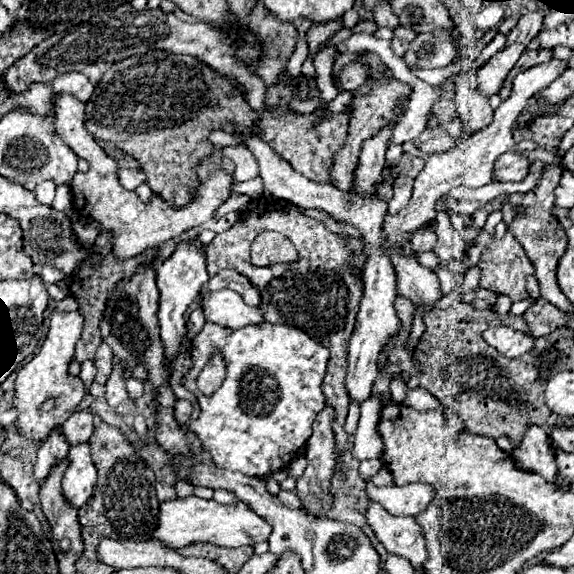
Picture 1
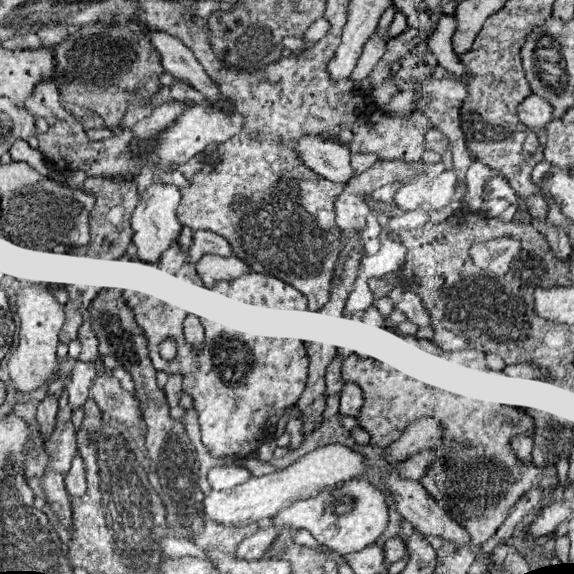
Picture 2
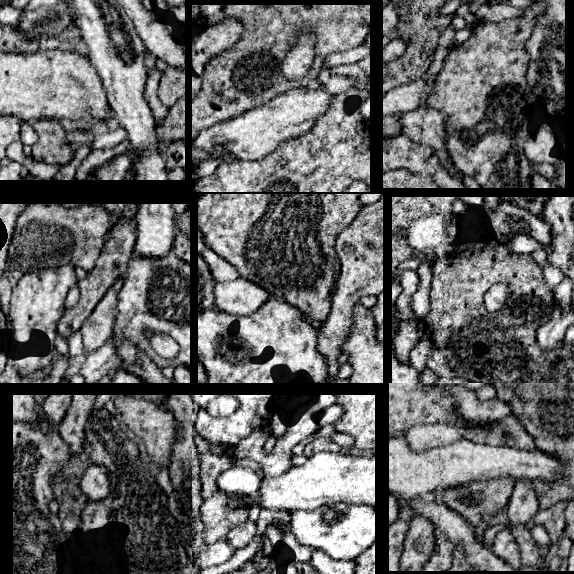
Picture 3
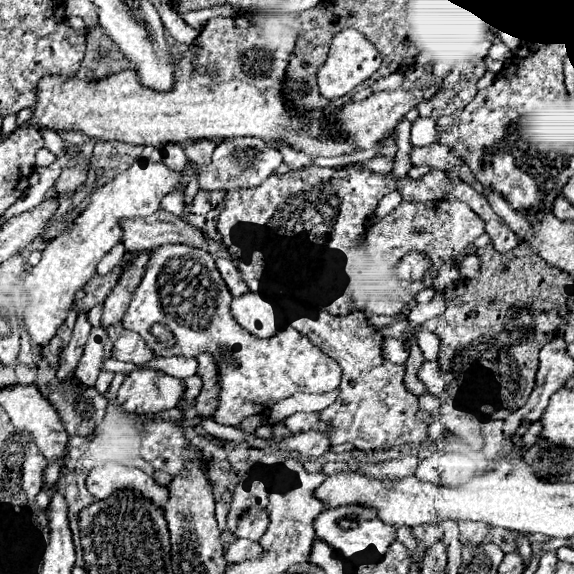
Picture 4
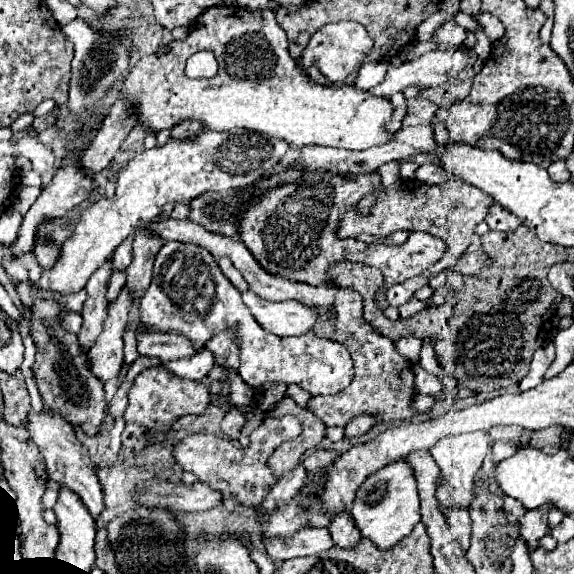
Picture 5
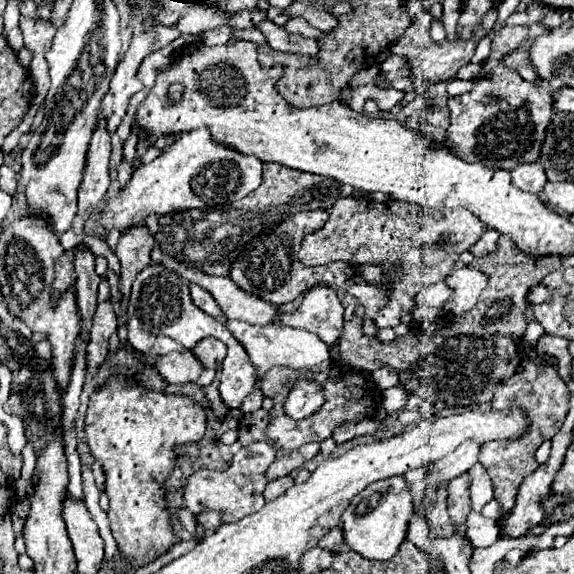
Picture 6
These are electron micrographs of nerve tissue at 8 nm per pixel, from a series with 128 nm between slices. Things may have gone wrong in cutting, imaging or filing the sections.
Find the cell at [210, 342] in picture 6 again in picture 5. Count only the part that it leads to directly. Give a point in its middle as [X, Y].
[226, 350]

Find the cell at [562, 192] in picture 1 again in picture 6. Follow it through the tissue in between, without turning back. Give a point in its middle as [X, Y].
[569, 199]

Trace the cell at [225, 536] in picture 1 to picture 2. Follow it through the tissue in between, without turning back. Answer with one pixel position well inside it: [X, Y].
[323, 468]

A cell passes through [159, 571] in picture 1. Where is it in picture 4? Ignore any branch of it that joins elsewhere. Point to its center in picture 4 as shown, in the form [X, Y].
[239, 550]

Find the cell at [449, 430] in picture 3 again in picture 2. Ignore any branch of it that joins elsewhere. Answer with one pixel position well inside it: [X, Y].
[425, 434]

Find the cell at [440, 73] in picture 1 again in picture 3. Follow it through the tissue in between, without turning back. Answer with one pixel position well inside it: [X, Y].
[395, 48]

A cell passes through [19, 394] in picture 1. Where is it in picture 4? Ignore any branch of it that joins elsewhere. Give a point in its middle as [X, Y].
[67, 263]

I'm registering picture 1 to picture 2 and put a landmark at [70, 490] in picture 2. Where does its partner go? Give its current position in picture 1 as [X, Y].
[74, 495]

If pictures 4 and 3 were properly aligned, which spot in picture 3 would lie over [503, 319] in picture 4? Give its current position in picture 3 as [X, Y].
[498, 289]

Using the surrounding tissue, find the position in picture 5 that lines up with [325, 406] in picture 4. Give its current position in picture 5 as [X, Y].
[335, 399]

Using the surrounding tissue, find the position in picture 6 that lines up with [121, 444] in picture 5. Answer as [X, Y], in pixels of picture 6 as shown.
[101, 476]

